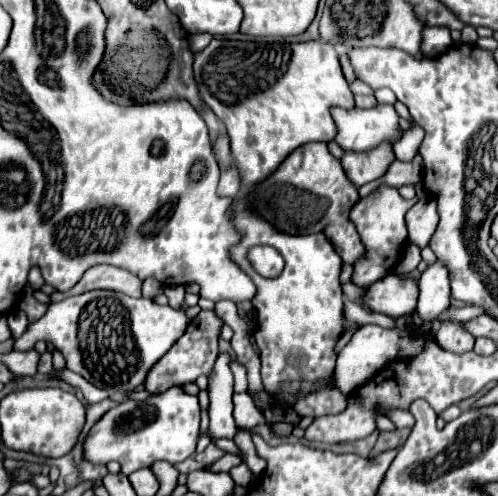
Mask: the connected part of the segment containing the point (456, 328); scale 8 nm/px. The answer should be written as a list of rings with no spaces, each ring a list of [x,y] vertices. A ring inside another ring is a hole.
[[[441,322],[441,328],[435,336],[437,344],[449,352],[469,352],[473,350],[475,338],[461,328],[459,322]]]

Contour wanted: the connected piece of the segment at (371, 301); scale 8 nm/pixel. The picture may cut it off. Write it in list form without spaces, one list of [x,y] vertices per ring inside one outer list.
[[[387,274],[383,280],[377,280],[367,288],[363,296],[363,306],[367,306],[373,312],[397,318],[415,310],[417,296],[419,288],[415,280]]]

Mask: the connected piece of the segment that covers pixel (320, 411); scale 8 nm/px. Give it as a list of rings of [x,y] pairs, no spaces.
[[[323,386],[319,392],[313,392],[309,396],[303,396],[293,406],[301,416],[325,416],[325,414],[339,414],[347,406],[347,396],[343,396],[339,390],[331,386]]]

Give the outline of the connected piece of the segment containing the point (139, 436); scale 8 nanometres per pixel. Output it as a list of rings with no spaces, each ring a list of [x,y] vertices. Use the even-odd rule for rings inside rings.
[[[183,386],[157,392],[143,402],[121,402],[111,408],[89,432],[85,440],[85,458],[93,464],[107,464],[115,460],[121,464],[121,472],[125,476],[139,468],[149,468],[157,460],[167,460],[171,464],[183,462],[195,454],[199,416],[201,408],[197,396],[187,394]]]

